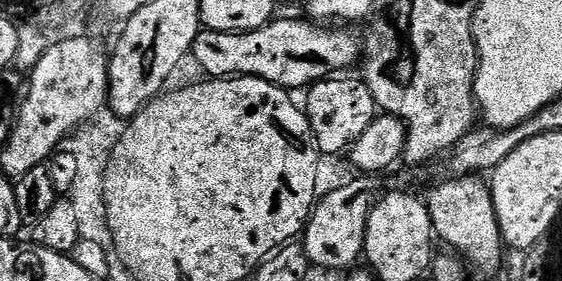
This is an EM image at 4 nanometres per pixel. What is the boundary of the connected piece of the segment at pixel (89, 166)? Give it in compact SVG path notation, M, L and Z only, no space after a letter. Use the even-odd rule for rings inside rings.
M101 110L80 130L72 135L73 158L77 161L77 171L73 174L73 191L67 194L68 201L75 208L77 233L87 240L95 240L104 250L113 250L113 233L107 220L107 204L105 203L105 173L109 158L113 155L113 146L123 136L126 119L119 117L112 110Z

